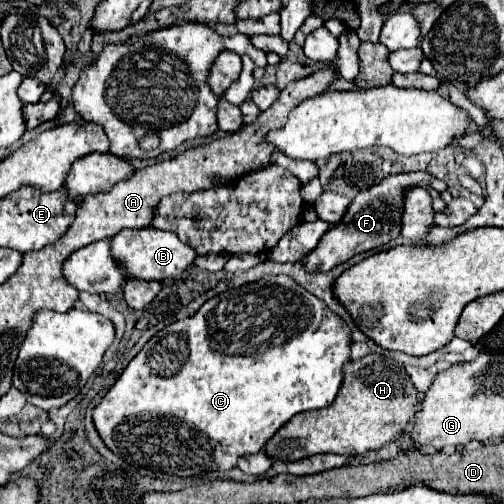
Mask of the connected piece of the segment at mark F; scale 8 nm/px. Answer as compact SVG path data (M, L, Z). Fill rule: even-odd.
M418 171L418 173L402 173L402 175L390 175L382 179L380 183L372 185L366 191L360 191L354 201L350 203L342 223L332 225L324 239L318 243L316 251L304 259L304 265L310 271L330 271L334 265L348 261L356 253L370 251L374 247L382 245L382 239L394 239L400 235L400 219L404 213L404 191L412 187L428 187L434 177L430 173Z

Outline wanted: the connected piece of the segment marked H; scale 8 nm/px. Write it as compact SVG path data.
M370 353L362 359L344 365L344 383L336 403L324 411L304 411L292 417L266 443L264 453L274 461L298 461L318 453L360 455L370 449L380 449L404 433L418 409L418 391L414 389L404 367L392 365L388 357Z

